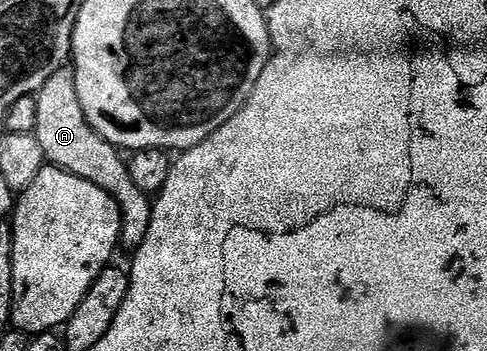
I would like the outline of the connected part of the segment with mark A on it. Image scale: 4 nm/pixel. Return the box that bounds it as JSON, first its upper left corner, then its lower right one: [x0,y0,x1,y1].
[34,66,152,251]

